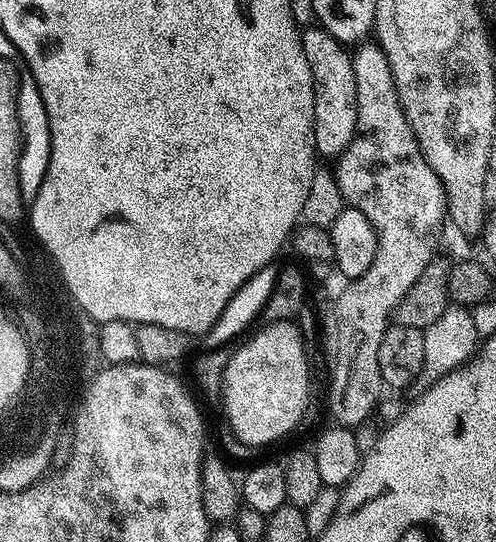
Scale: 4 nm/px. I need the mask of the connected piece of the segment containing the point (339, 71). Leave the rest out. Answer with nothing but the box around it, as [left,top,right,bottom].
[301,25,357,157]

